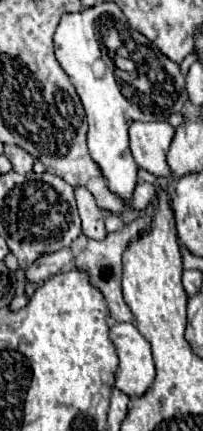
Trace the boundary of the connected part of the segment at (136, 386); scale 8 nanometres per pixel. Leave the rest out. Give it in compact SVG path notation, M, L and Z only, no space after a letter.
M133 323L113 325L109 337L119 357L115 387L129 397L143 395L155 381L151 343L139 333L139 329Z

